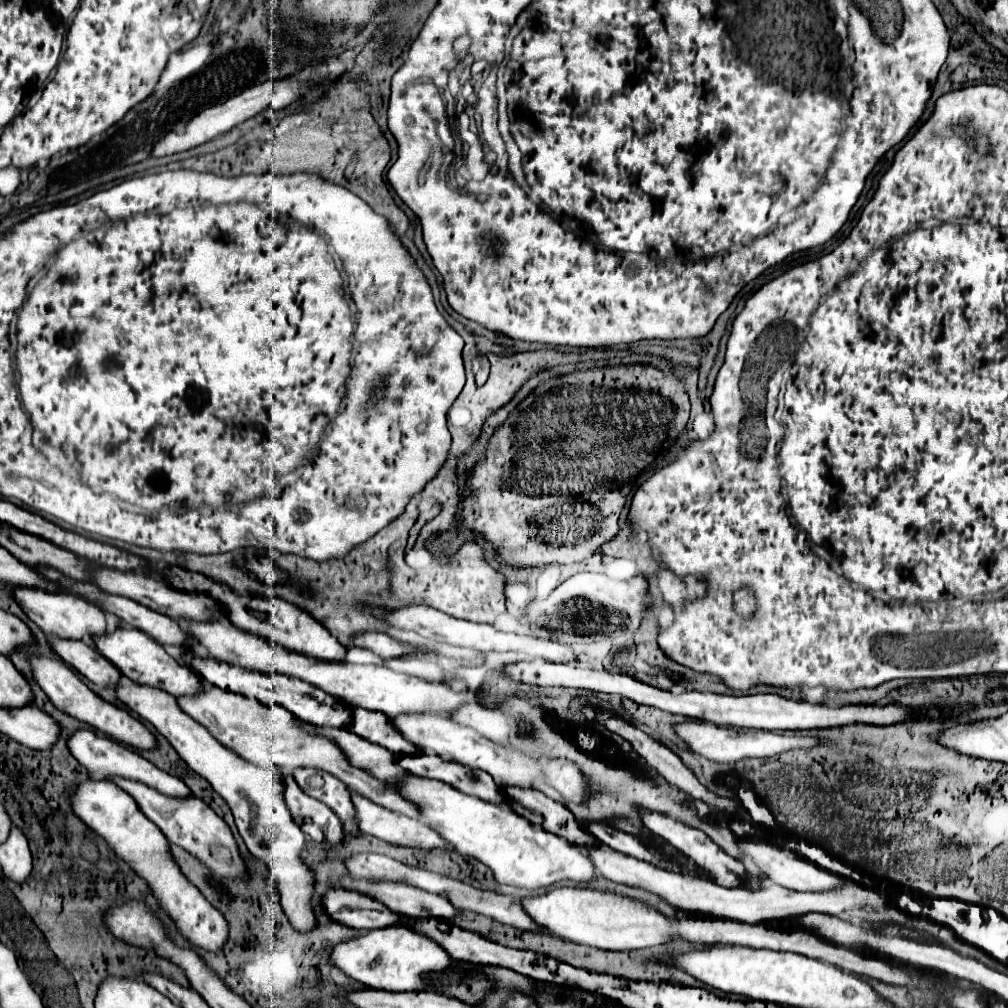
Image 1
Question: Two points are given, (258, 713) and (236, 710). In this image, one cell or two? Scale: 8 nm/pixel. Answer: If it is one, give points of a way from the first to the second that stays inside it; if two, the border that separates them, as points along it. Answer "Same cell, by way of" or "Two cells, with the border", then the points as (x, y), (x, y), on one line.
Same cell, by way of (247, 710)

